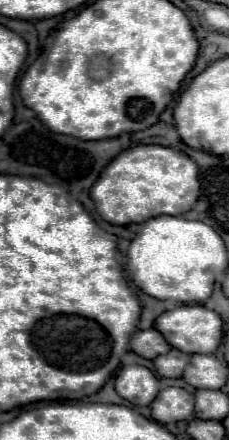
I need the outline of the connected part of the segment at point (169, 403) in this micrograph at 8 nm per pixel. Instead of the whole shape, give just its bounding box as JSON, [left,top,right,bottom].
[151,387,195,423]

